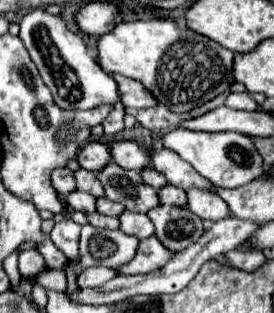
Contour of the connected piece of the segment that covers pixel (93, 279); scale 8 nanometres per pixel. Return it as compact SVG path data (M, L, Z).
M104 266L90 267L80 273L80 276L76 278L76 284L80 288L96 288L96 286L102 286L104 282L108 282L114 276L116 276L116 272L108 270Z

